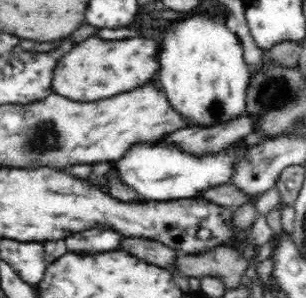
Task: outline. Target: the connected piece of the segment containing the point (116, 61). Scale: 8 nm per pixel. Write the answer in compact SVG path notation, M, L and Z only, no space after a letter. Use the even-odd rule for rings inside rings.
M87 38L85 42L79 42L71 52L67 52L67 58L63 58L63 66L59 66L59 74L55 74L55 92L63 94L65 98L75 98L79 102L93 102L135 90L137 86L150 82L151 78L156 77L159 69L159 50L158 39Z

